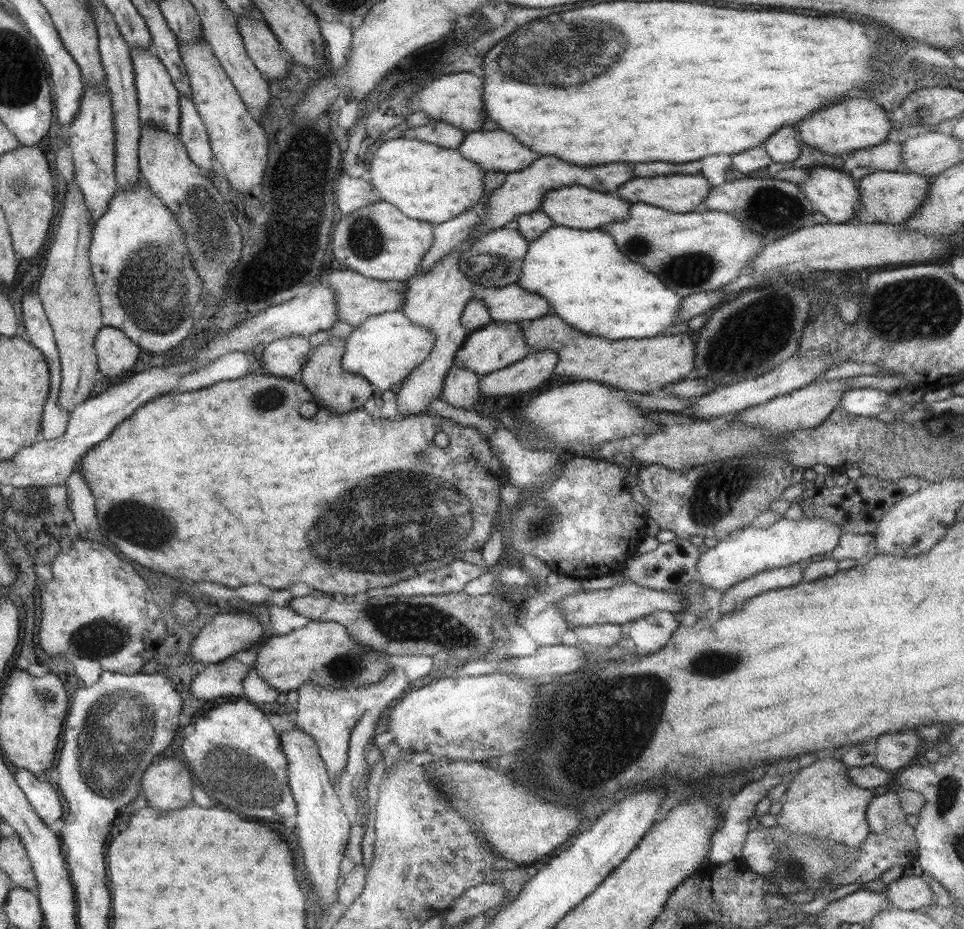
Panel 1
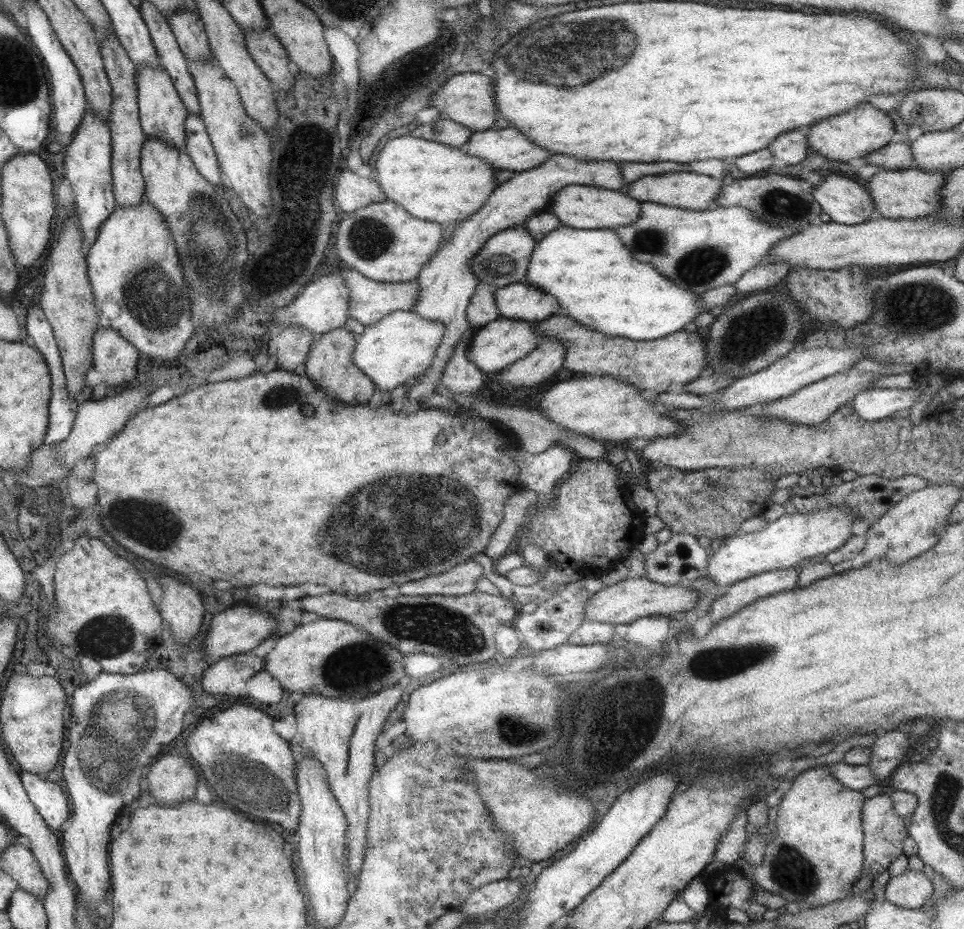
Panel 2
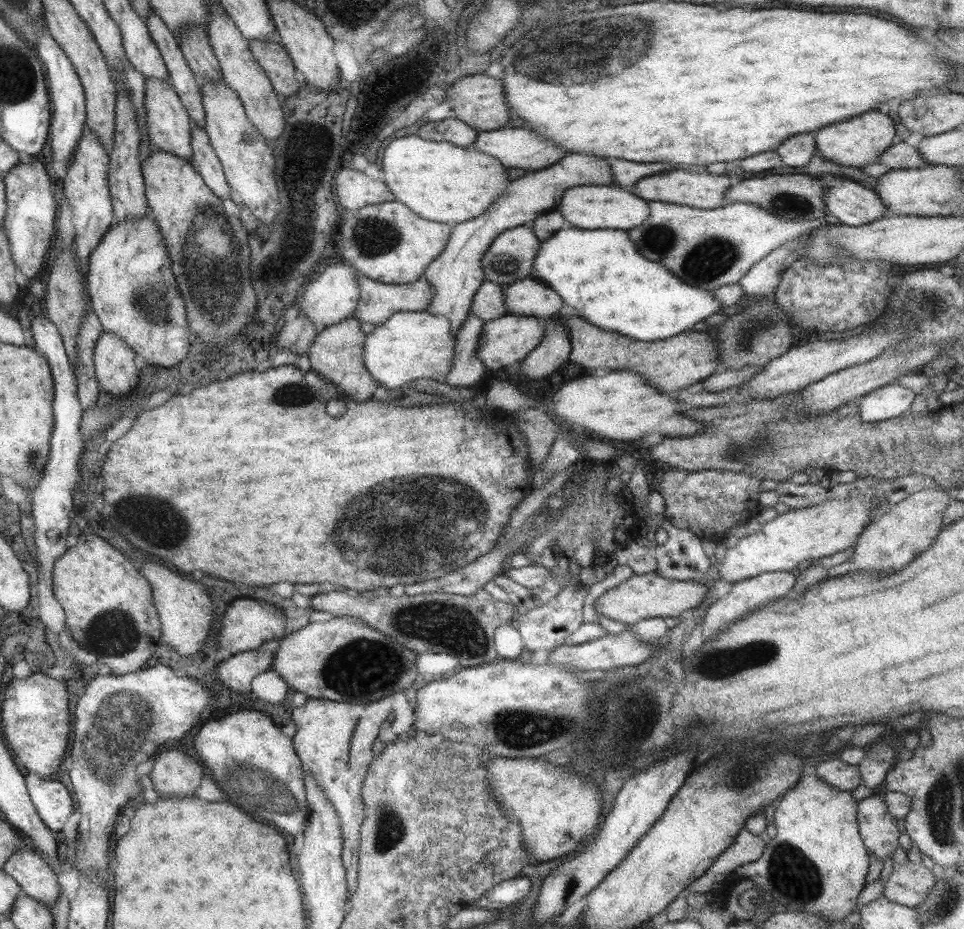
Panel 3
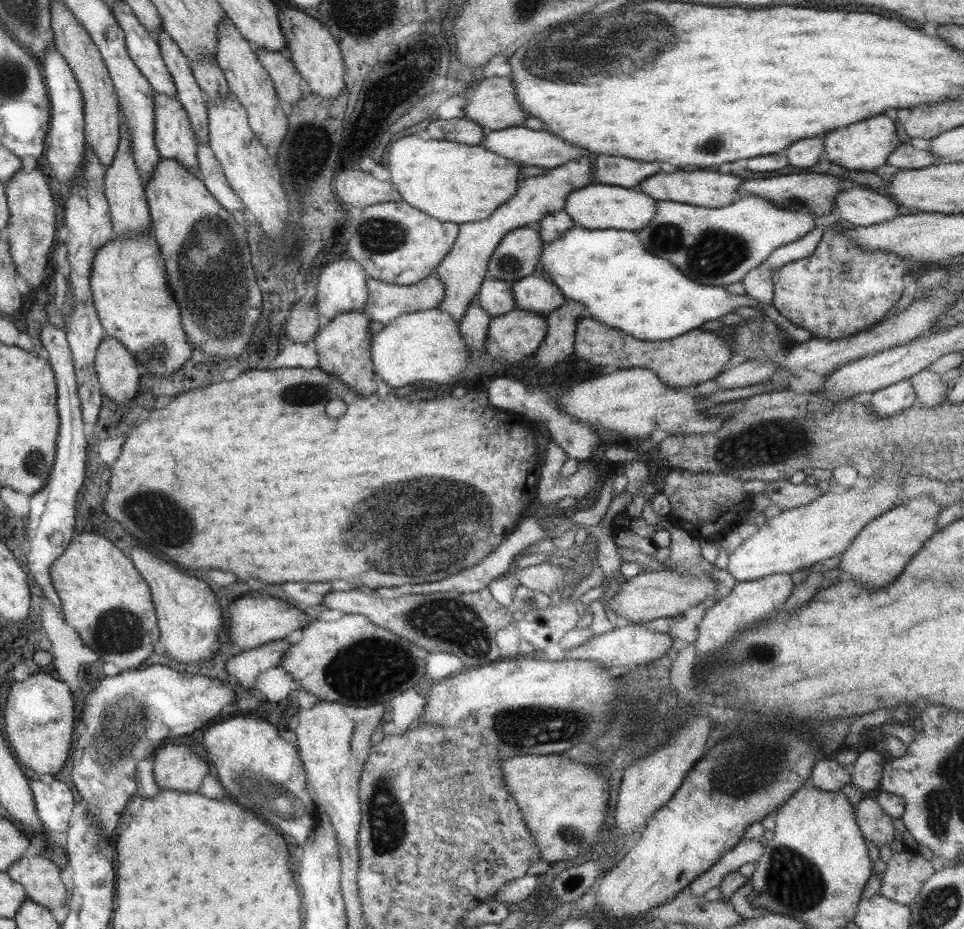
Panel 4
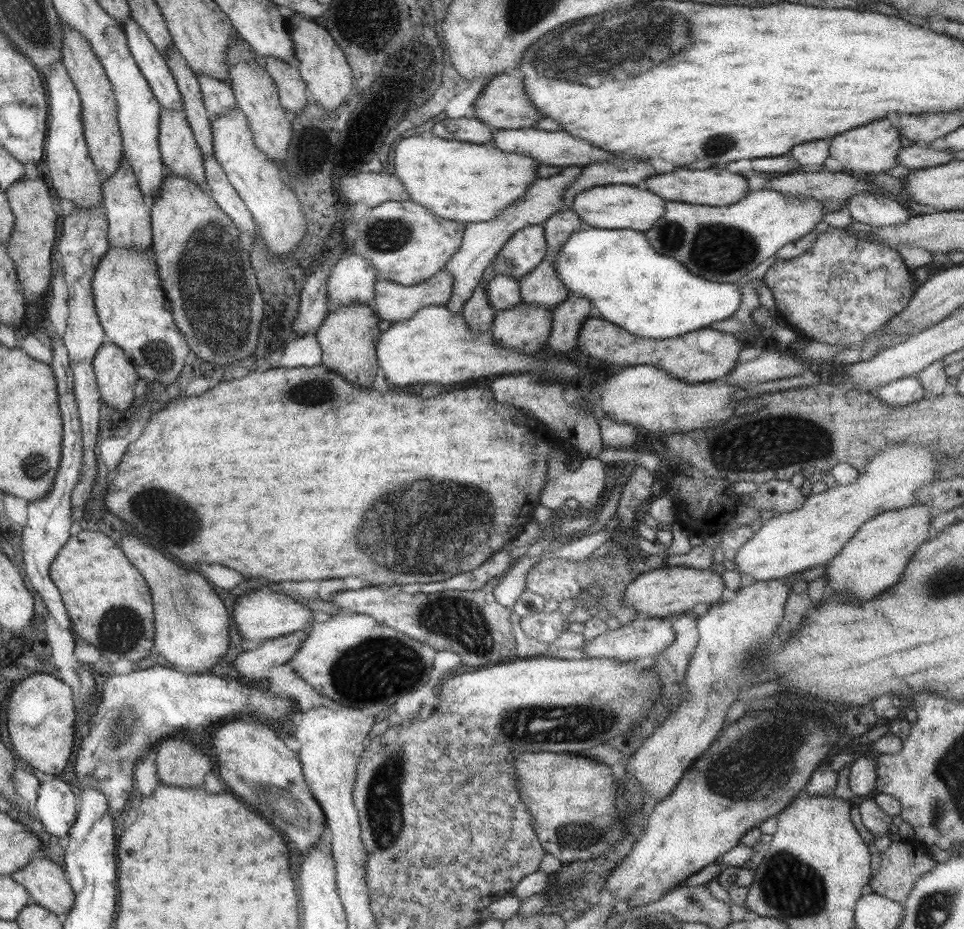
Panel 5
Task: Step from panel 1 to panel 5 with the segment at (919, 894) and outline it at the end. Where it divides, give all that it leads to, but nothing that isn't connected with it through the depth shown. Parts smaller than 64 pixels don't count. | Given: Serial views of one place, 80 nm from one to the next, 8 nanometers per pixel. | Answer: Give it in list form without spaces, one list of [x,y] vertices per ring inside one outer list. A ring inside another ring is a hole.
[[[902,840],[891,841],[887,848],[880,853],[878,872],[871,877],[867,890],[885,898],[904,904],[918,878],[929,872],[934,866],[934,860],[930,856],[929,847],[919,842],[906,843]]]

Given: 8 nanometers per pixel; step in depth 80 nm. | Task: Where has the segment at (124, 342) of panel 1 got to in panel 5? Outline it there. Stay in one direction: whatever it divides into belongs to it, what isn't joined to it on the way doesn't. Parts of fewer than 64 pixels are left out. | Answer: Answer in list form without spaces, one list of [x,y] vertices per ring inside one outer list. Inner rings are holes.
[[[107,340],[95,351],[92,360],[97,388],[103,403],[117,412],[125,411],[134,399],[133,389],[140,379],[130,358],[115,344]]]

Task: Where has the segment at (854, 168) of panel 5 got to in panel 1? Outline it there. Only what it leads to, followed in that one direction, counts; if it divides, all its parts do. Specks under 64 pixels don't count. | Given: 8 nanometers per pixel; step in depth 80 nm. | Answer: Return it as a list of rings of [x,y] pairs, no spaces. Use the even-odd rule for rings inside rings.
[[[865,96],[832,102],[797,122],[799,140],[806,146],[819,150],[821,154],[833,155],[848,155],[851,150],[879,146],[887,141],[886,136],[892,128],[885,113],[876,102],[865,100]]]

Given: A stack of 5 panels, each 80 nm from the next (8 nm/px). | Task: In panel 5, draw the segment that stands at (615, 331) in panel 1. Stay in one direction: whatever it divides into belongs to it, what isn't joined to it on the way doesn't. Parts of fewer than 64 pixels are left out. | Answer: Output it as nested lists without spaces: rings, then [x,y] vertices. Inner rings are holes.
[[[584,223],[580,224],[580,228],[572,232],[567,238],[566,241],[558,248],[556,257],[552,262],[556,277],[561,281],[563,287],[570,292],[571,295],[581,296],[586,298],[588,302],[592,304],[592,308],[595,312],[599,314],[594,314],[596,316],[601,316],[603,320],[627,330],[629,334],[634,334],[639,338],[653,338],[665,340],[666,338],[680,337],[683,334],[690,333],[692,330],[699,330],[703,327],[708,327],[711,322],[716,320],[723,320],[723,318],[729,318],[741,304],[741,292],[739,287],[735,282],[711,282],[709,280],[703,280],[703,278],[695,278],[691,276],[691,272],[683,270],[683,265],[680,262],[675,262],[673,258],[665,258],[661,254],[655,254],[655,250],[649,246],[649,243],[646,241],[643,232],[631,229],[599,229],[593,228],[592,226],[585,225]]]

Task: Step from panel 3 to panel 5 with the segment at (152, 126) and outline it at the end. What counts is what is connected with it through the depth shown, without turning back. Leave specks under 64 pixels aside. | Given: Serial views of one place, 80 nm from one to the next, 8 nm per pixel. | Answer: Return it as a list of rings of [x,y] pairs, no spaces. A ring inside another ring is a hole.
[[[160,107],[158,146],[167,172],[204,188],[202,154],[182,110],[172,111]]]

